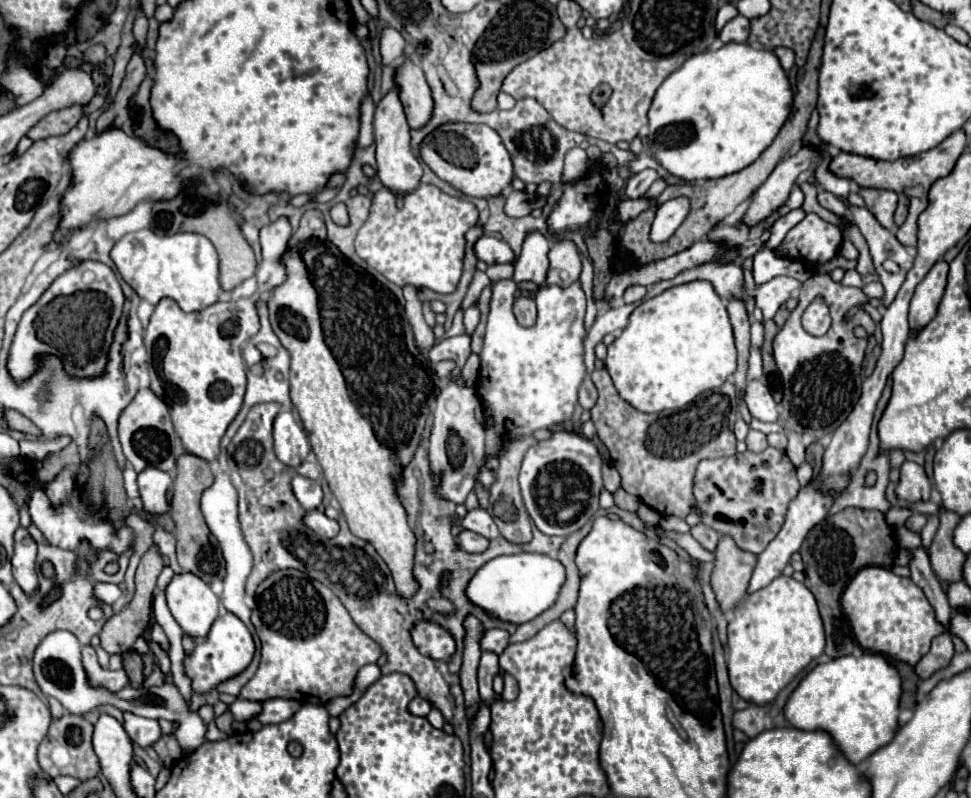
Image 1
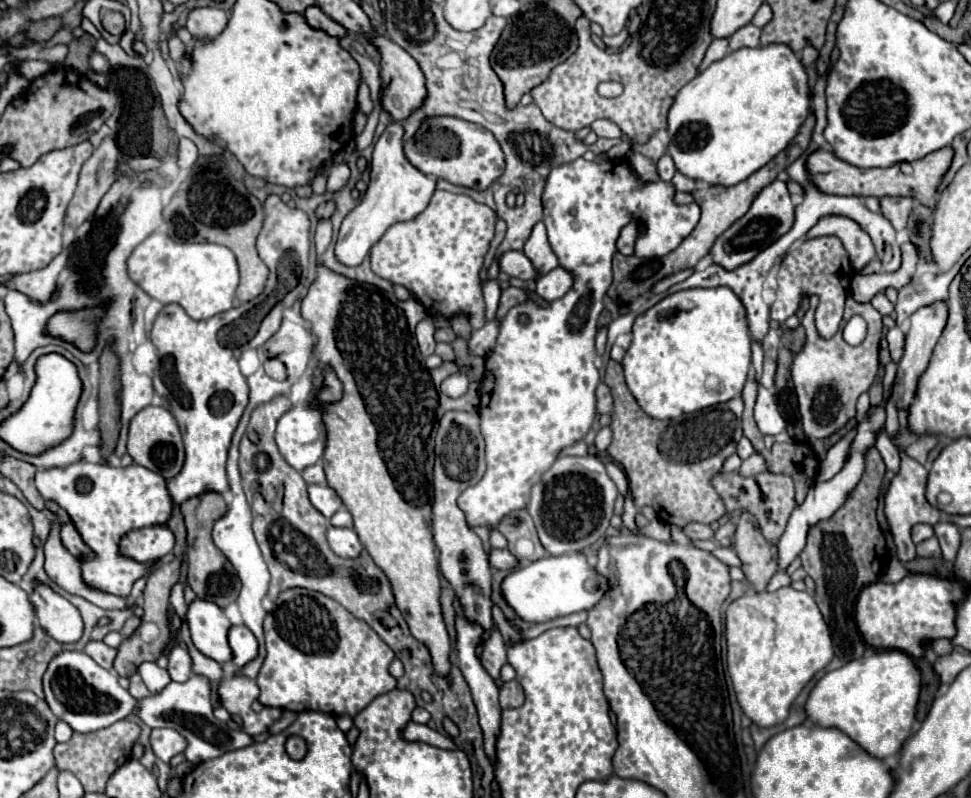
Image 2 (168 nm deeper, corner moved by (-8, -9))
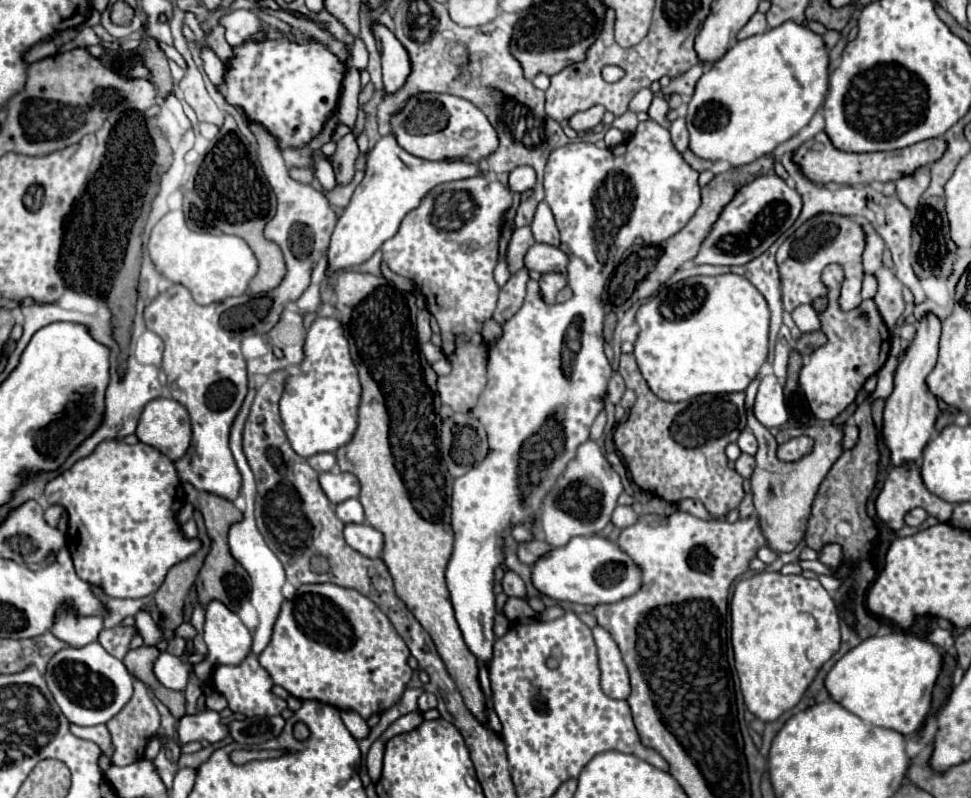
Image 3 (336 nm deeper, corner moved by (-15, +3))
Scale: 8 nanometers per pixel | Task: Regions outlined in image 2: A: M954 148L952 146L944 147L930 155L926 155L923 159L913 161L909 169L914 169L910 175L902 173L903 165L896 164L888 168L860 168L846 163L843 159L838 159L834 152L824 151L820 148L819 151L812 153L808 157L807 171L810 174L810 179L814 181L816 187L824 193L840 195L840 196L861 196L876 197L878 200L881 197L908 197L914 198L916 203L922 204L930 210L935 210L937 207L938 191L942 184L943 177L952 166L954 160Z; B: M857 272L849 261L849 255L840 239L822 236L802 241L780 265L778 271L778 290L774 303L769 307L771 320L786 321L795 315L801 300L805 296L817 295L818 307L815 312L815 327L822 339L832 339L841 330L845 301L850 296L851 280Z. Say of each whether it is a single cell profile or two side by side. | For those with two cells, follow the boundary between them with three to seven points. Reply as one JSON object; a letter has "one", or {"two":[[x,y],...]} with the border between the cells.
{"A":"one","B":"one"}

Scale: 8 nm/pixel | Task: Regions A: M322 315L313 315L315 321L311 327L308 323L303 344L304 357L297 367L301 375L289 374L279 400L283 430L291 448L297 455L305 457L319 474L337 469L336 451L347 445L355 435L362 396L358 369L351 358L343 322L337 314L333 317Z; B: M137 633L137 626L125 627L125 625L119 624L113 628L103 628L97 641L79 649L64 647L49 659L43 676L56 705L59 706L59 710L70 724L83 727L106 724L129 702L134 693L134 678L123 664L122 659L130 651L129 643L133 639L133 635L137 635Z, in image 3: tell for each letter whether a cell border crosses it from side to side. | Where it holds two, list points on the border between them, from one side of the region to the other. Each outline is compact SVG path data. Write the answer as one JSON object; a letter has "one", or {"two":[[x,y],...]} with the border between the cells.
{"A":{"two":[[335,453],[327,451],[317,452],[307,459]]},"B":{"two":[[98,639],[98,642],[108,652],[121,660]]}}

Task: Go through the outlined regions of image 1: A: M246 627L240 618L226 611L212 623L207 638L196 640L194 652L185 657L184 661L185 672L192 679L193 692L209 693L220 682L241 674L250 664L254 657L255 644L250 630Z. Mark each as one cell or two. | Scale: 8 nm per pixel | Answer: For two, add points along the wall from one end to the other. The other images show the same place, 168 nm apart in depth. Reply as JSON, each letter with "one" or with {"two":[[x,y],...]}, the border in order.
{"A":"one"}

